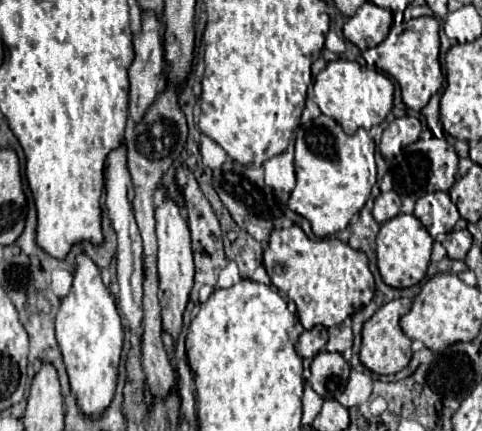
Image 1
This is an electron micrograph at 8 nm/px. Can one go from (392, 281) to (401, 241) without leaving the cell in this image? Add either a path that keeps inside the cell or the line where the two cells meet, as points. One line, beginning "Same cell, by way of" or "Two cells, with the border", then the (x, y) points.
Same cell, by way of (398, 272), (406, 265), (410, 252)

